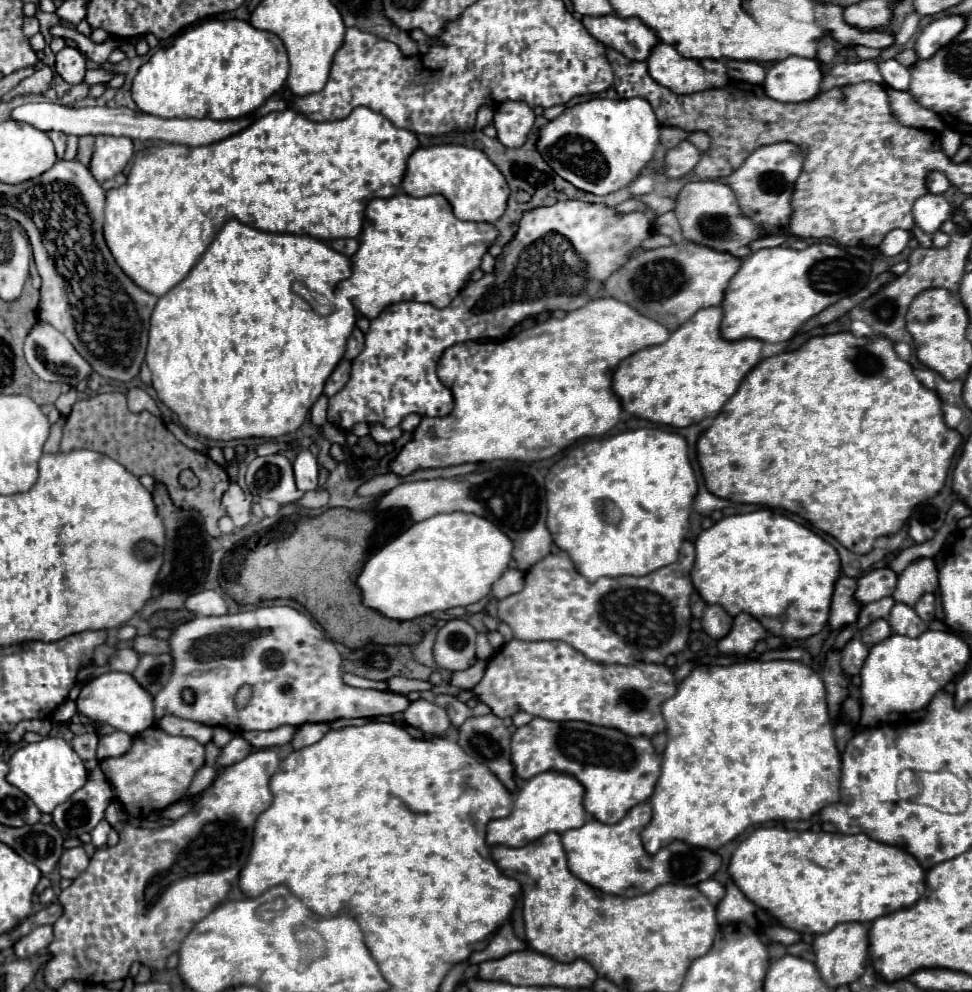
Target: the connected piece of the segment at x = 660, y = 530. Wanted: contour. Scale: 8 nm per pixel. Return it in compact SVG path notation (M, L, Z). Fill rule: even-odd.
M636 429L614 437L590 439L584 449L556 461L545 481L547 519L546 527L552 533L558 549L566 551L580 575L590 583L600 577L620 575L648 575L678 559L678 549L688 533L688 519L696 495L696 479L688 461L686 439L678 433L662 429ZM610 499L616 503L614 521L604 523L600 517L600 503Z

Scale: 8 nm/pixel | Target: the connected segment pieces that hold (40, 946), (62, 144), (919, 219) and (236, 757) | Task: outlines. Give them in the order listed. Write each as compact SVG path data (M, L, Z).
M50 925L36 927L26 937L22 937L22 939L18 939L14 943L14 953L16 953L16 957L26 959L30 955L36 955L36 953L44 951L52 939L54 939L54 935L52 935L52 927Z
M50 131L48 137L52 139L52 143L56 147L56 157L62 159L64 157L64 151L66 151L66 135L60 133L60 131Z
M926 193L920 199L916 199L912 207L912 215L916 221L916 227L920 227L924 233L932 235L940 229L940 225L950 217L950 203L946 201L944 195L934 195Z
M234 737L220 753L218 761L216 761L216 767L228 767L232 763L238 763L240 759L244 759L248 753L250 753L250 743L246 739L240 739L240 737Z

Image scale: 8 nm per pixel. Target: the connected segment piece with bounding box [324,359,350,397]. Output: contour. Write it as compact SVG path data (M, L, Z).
M342 359L342 361L336 365L336 369L332 371L332 375L328 377L328 383L326 383L326 387L324 387L324 395L334 397L334 395L346 385L348 379L350 379L350 361Z

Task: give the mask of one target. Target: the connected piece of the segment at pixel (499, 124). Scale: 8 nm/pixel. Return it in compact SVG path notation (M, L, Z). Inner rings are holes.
M504 101L494 111L494 127L504 147L520 147L534 125L534 111L522 101Z

